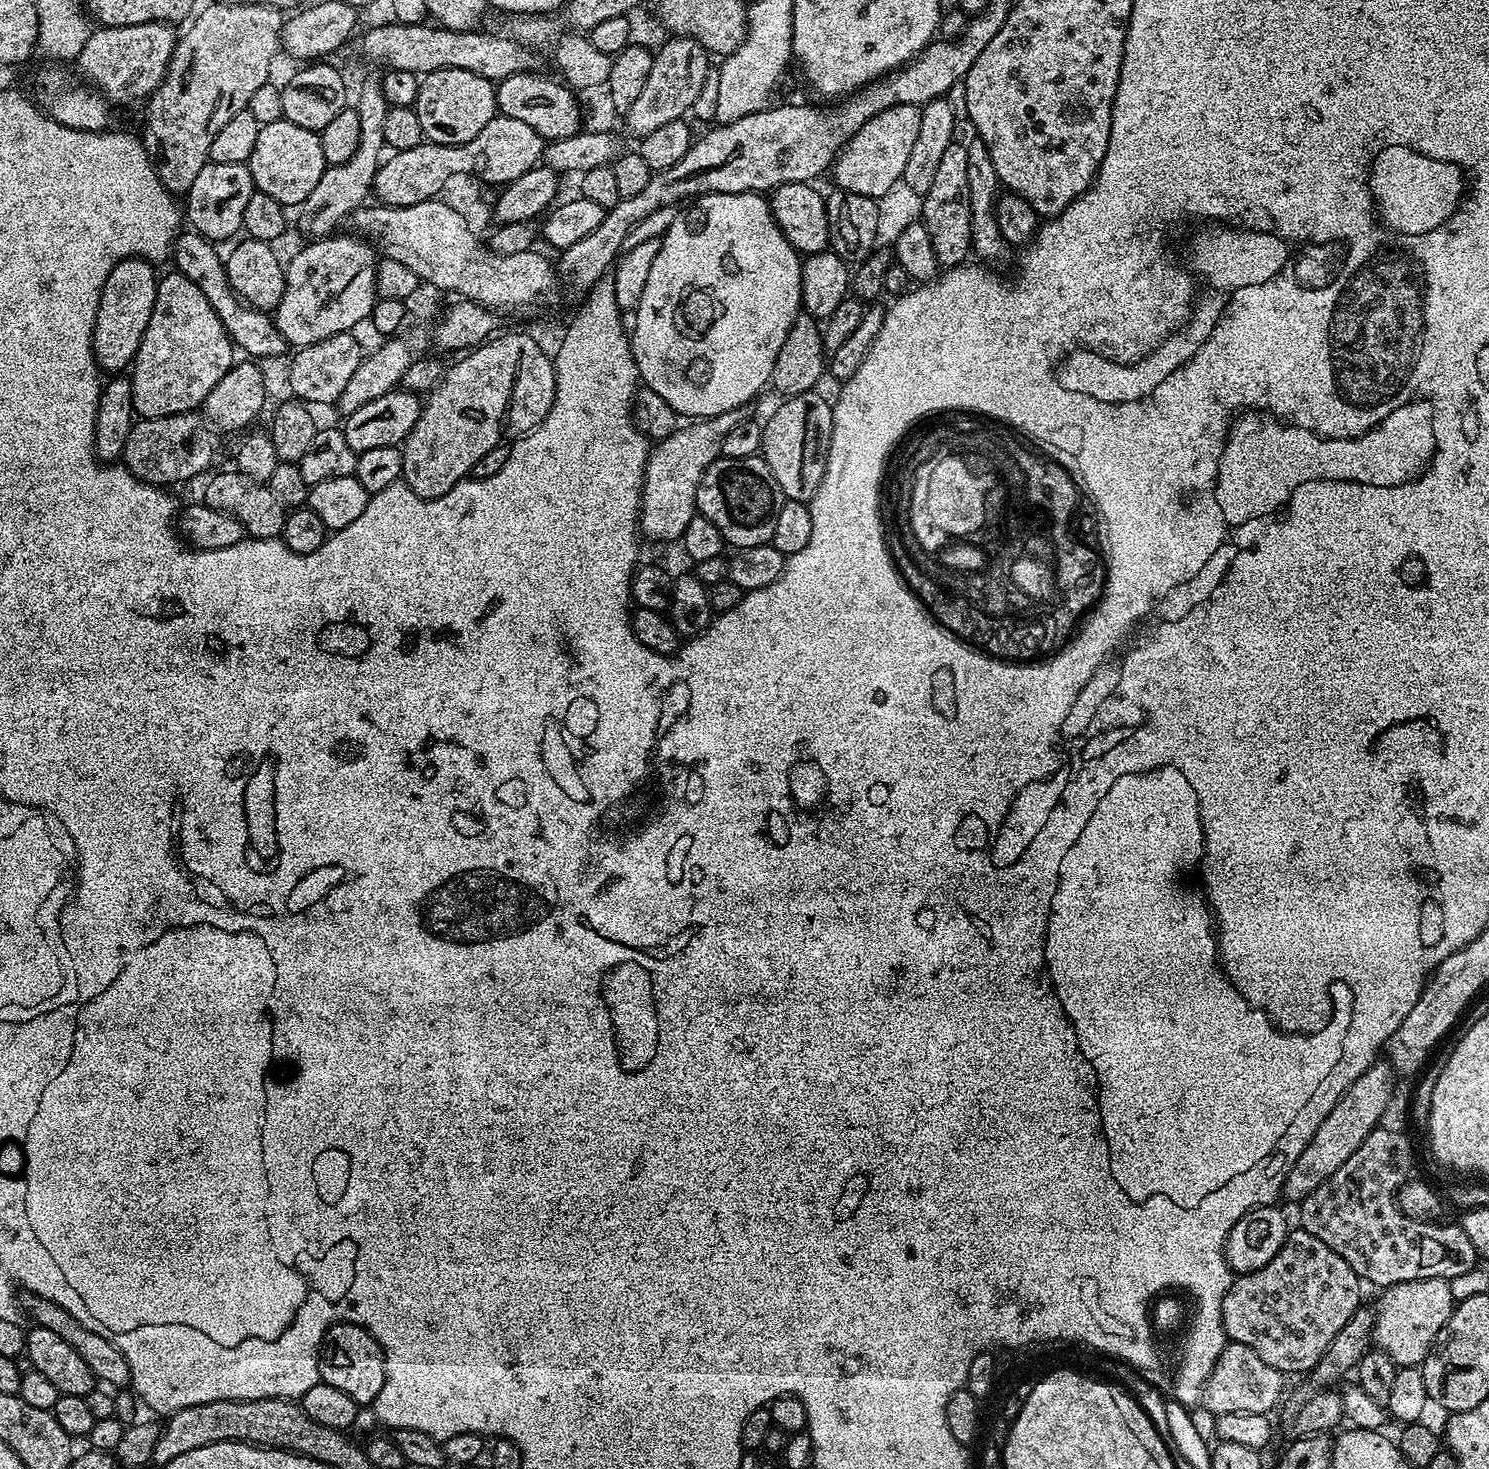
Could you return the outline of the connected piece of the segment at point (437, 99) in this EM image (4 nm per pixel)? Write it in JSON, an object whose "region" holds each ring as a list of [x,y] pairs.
{"region":[[[434,70],[421,79],[414,107],[422,122],[425,141],[442,144],[470,142],[498,115],[496,84],[478,74],[470,74],[470,70]]]}

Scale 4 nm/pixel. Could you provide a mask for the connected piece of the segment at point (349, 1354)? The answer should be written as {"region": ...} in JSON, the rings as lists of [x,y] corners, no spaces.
{"region":[[[332,1324],[320,1343],[319,1379],[350,1394],[358,1405],[371,1405],[384,1385],[384,1355],[378,1342],[357,1324]]]}

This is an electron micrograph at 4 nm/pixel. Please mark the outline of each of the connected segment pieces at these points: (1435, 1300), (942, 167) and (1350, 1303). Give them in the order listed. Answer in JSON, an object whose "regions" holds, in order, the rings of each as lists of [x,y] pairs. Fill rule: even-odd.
{"regions":[[[[1426,1278],[1414,1282],[1391,1284],[1379,1293],[1380,1301],[1374,1304],[1376,1321],[1372,1327],[1375,1347],[1381,1348],[1397,1366],[1415,1368],[1423,1365],[1436,1335],[1446,1326],[1454,1307],[1449,1281]]],[[[954,142],[946,146],[942,159],[938,162],[938,174],[934,174],[934,183],[922,198],[924,204],[922,220],[932,233],[936,257],[945,269],[955,268],[965,263],[969,259],[972,248],[972,211],[970,210],[970,185],[966,174],[967,161],[968,149],[963,143]]],[[[1297,1227],[1289,1231],[1288,1241],[1262,1266],[1262,1270],[1254,1270],[1237,1275],[1232,1281],[1230,1290],[1224,1295],[1222,1323],[1227,1339],[1234,1344],[1250,1346],[1262,1362],[1274,1366],[1274,1370],[1291,1374],[1301,1372],[1307,1374],[1312,1367],[1326,1354],[1330,1342],[1350,1322],[1352,1315],[1362,1306],[1360,1300],[1362,1281],[1354,1270],[1322,1238],[1314,1238],[1305,1228]]]]}

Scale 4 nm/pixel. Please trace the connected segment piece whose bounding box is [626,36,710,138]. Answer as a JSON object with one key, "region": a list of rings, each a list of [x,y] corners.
{"region":[[[688,36],[669,37],[660,48],[657,47],[650,74],[646,78],[646,87],[626,114],[628,128],[633,132],[633,137],[645,136],[657,126],[689,115],[687,112],[695,106],[696,99],[704,92],[704,83],[708,80],[708,60],[709,53],[697,40]]]}

